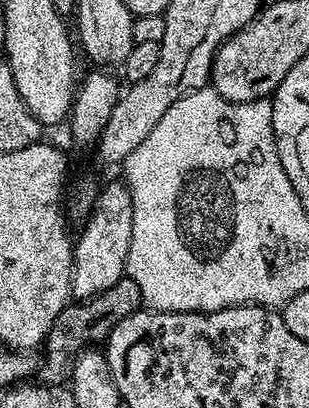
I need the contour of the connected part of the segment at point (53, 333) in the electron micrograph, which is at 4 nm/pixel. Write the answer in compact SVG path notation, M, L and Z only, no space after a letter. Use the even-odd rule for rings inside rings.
M124 277L117 281L117 285L105 289L105 293L63 307L61 313L57 313L57 321L53 321L46 339L41 344L41 362L37 368L38 382L52 387L70 384L74 363L79 355L92 345L102 344L107 334L118 323L125 321L125 317L129 317L134 311L140 310L142 303L143 291L137 289L137 281Z

